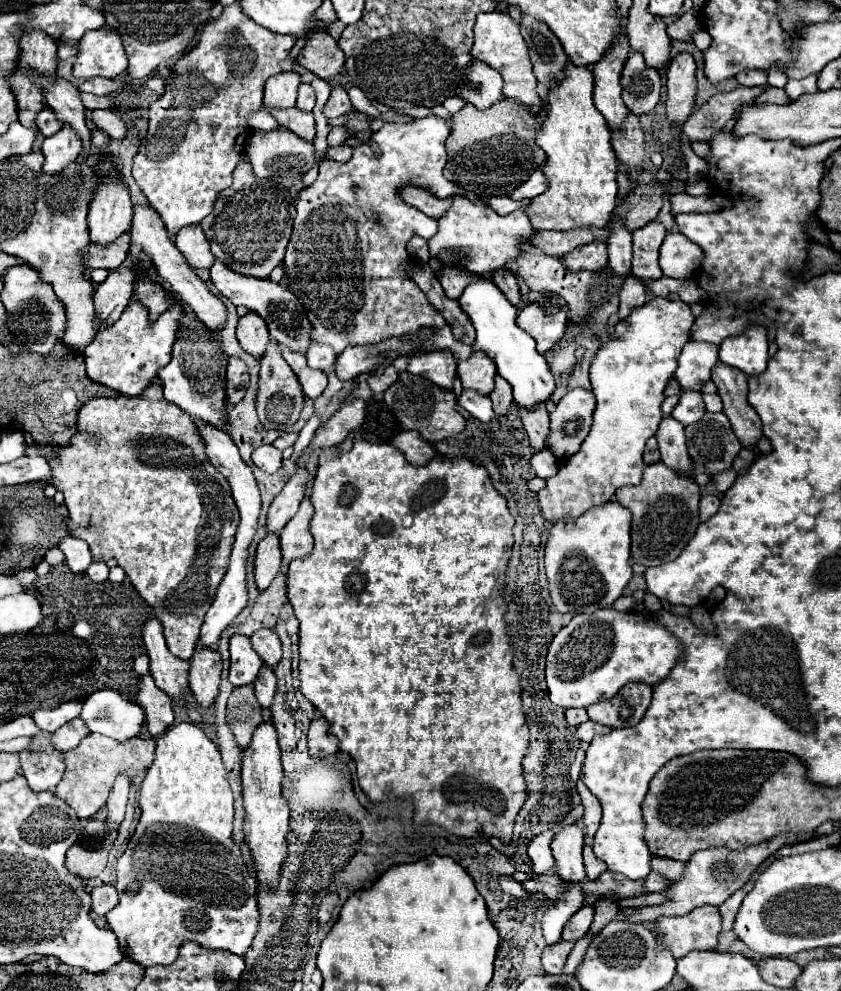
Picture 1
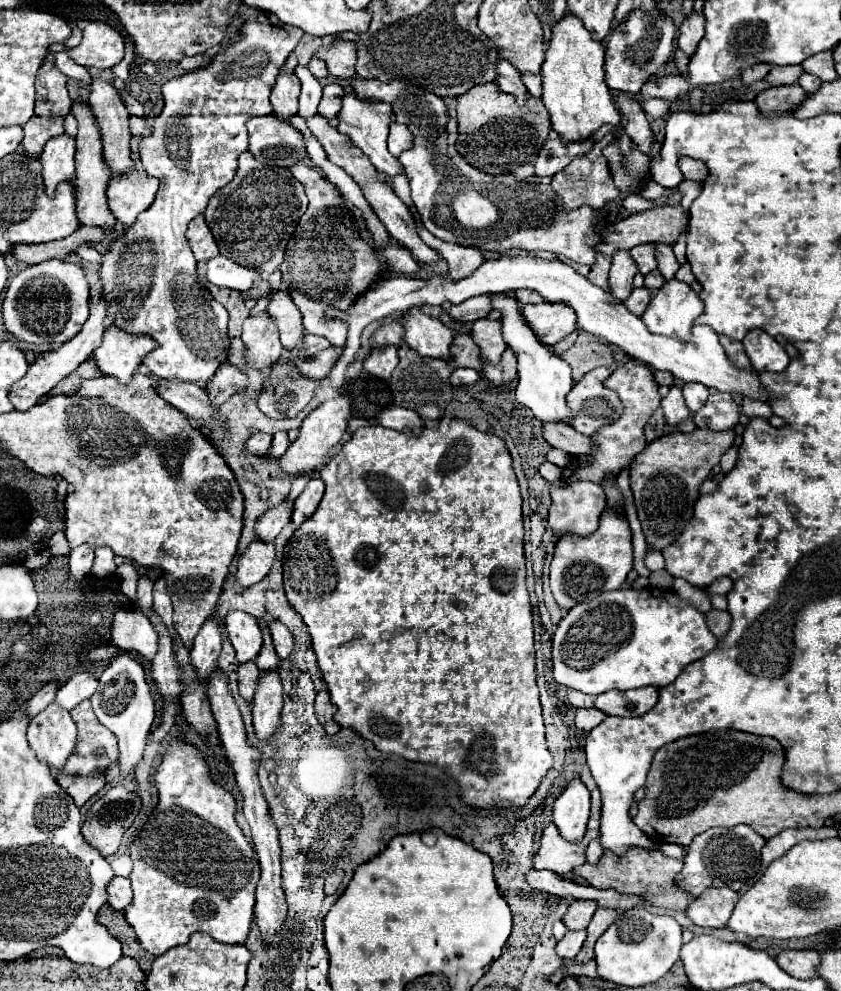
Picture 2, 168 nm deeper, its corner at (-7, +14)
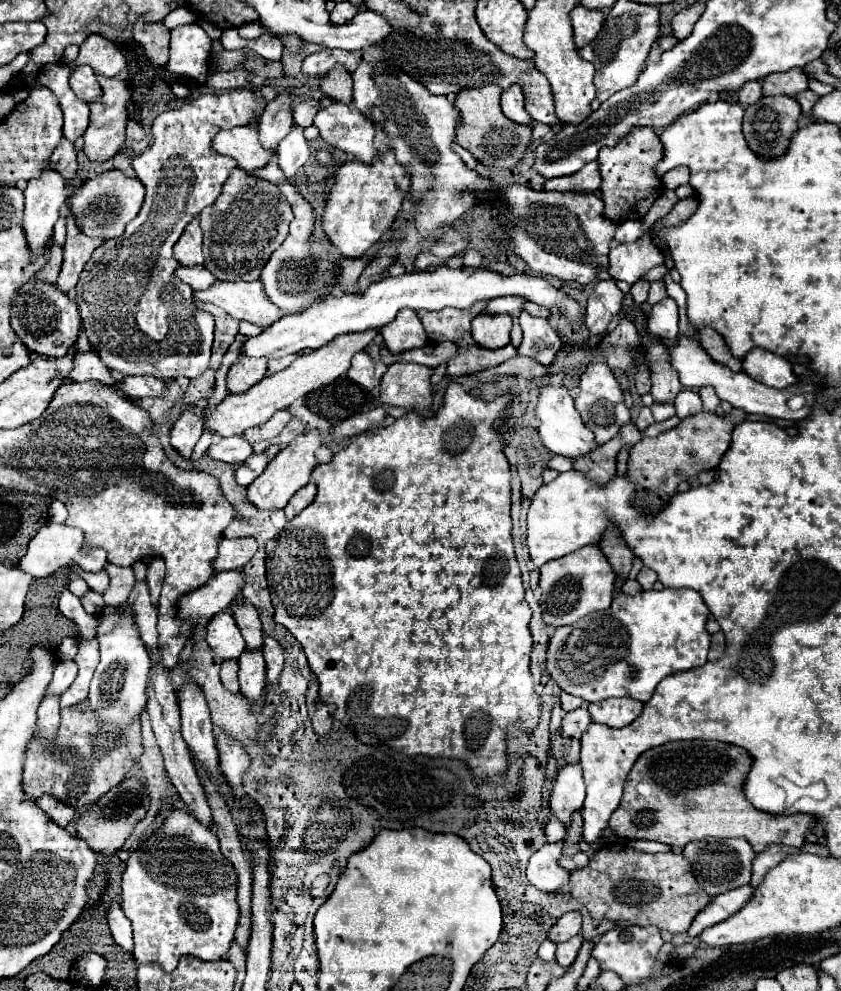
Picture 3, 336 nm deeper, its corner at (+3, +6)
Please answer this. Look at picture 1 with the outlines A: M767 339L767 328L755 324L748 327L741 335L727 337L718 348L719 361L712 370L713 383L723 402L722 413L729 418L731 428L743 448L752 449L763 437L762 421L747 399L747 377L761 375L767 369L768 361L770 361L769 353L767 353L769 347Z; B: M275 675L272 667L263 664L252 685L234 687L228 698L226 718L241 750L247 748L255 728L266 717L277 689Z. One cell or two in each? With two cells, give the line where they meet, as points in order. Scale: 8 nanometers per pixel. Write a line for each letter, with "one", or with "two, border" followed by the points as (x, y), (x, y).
A: two, border (719, 360), (738, 368), (747, 376)
B: two, border (253, 684), (256, 701), (265, 712)

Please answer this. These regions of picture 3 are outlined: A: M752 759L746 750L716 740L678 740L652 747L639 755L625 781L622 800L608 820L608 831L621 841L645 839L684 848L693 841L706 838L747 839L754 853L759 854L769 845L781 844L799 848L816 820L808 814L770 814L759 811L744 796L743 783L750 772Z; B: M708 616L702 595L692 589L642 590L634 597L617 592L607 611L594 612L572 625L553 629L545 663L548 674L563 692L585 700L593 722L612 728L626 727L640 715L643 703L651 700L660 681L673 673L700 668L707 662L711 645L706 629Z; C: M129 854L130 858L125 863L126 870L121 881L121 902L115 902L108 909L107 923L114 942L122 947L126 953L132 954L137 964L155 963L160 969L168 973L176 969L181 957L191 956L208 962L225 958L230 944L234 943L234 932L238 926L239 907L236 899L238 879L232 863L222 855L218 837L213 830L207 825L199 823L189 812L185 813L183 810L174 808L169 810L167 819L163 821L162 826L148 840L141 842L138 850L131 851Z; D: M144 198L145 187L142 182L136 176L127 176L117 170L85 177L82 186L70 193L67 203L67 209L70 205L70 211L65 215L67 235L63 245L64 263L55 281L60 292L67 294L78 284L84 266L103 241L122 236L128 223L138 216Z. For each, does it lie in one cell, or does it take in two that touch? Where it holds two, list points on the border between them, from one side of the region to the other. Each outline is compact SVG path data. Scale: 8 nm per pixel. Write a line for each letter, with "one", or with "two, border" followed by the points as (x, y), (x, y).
A: one
B: two, border (586, 703), (596, 702), (604, 698), (623, 696), (636, 698), (642, 703)
C: two, border (120, 903), (121, 909), (129, 921), (132, 930), (134, 945), (132, 954)
D: two, border (69, 214), (75, 224), (85, 234), (103, 240)

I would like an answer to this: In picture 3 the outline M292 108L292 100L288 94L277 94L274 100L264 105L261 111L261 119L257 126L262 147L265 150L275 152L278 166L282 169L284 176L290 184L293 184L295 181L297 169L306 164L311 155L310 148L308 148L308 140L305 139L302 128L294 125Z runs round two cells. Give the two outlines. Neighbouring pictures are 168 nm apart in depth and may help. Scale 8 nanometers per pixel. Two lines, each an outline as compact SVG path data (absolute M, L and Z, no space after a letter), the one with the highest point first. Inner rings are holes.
M277 94L274 100L264 105L257 126L258 136L265 150L277 152L278 146L294 126L292 100L288 94Z
M294 125L275 152L278 166L290 184L295 181L297 169L306 164L311 155L308 147L308 140L305 139L302 128Z

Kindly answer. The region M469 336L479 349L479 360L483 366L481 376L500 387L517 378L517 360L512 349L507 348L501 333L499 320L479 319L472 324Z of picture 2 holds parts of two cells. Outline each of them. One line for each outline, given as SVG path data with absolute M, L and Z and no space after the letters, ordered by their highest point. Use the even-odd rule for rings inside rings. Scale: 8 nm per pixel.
M479 319L474 321L471 330L469 336L478 346L481 365L498 365L507 348L501 333L500 321Z
M506 348L498 365L483 366L481 376L495 387L504 386L517 378L517 360L513 350Z

